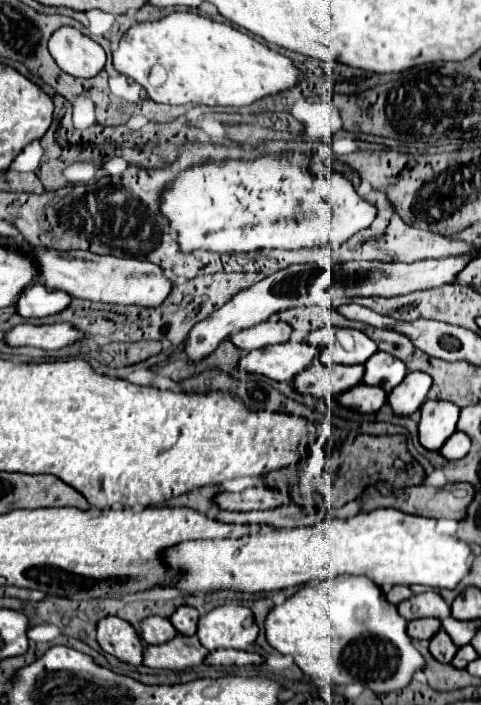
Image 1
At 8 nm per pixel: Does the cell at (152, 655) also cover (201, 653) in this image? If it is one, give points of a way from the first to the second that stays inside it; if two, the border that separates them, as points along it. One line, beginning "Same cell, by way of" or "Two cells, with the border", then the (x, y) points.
Same cell, by way of (165, 662), (194, 657)

